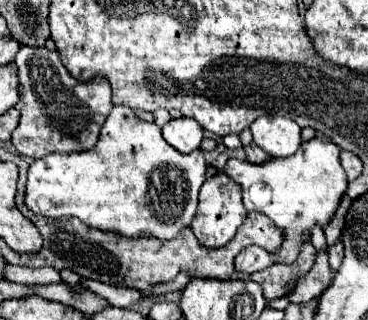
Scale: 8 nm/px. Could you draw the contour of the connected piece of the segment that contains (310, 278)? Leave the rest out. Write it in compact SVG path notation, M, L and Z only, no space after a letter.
M326 248L316 254L314 266L310 268L310 272L306 272L298 280L296 288L288 294L288 300L294 304L306 304L306 302L318 298L326 290L326 286L332 282L332 276L334 276L334 272L328 264L328 248Z

